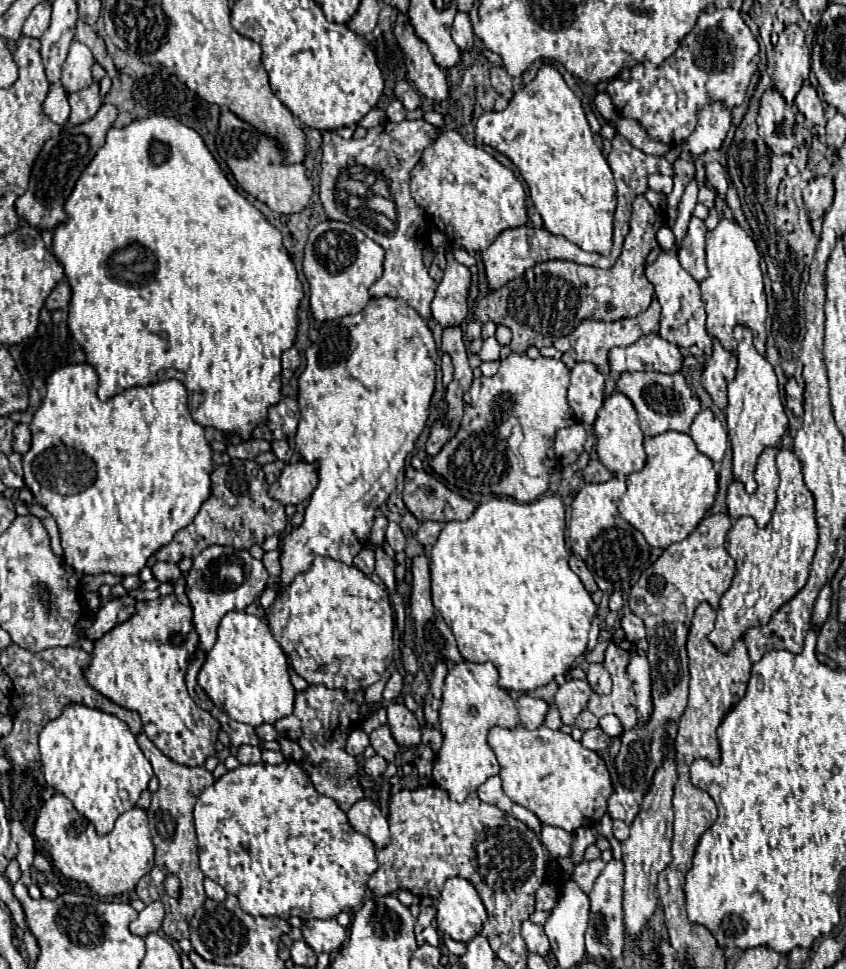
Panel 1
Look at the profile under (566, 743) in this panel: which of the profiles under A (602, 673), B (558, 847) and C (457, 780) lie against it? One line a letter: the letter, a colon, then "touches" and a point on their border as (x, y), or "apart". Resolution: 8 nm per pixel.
A: apart
B: touches (558, 827)
C: touches (491, 747)

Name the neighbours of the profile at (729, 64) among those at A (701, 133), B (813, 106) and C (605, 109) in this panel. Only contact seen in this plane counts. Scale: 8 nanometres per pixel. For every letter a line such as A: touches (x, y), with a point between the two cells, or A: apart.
A: touches (699, 111)
B: apart
C: touches (612, 103)

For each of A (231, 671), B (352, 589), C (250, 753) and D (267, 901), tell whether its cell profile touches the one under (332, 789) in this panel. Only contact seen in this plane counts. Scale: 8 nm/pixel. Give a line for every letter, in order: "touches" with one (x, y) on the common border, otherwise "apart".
A: touches (291, 713)
B: touches (336, 688)
C: apart
D: touches (320, 792)

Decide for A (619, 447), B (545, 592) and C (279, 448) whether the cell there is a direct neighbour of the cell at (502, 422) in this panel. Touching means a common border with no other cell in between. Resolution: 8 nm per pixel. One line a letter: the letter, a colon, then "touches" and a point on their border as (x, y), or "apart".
A: apart
B: touches (516, 500)
C: apart

